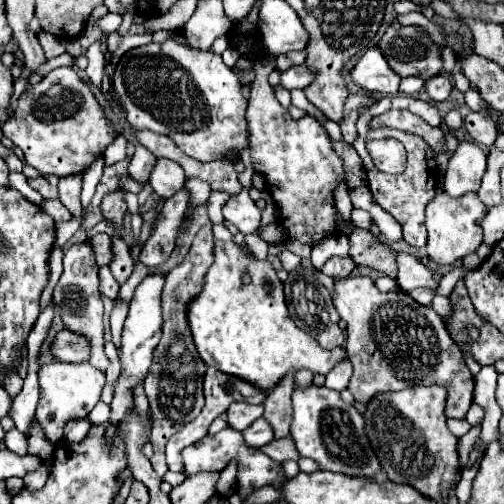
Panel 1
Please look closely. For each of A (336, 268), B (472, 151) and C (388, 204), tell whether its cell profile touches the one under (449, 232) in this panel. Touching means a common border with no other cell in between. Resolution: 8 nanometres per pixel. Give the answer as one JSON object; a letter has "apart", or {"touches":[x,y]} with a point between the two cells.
{"A":"apart","B":{"touches":[458,196]},"C":{"touches":[424,220]}}

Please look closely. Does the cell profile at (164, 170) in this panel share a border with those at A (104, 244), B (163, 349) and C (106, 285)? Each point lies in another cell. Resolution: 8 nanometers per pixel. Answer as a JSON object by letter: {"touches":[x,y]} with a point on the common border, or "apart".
{"A":"apart","B":"apart","C":"apart"}

